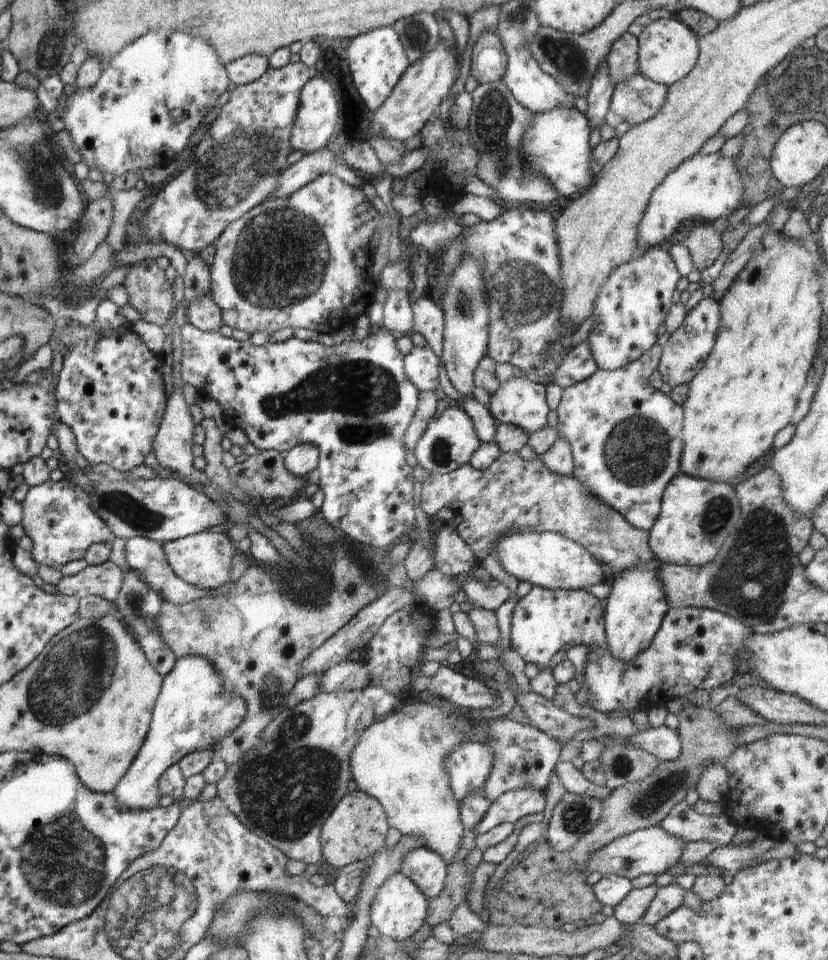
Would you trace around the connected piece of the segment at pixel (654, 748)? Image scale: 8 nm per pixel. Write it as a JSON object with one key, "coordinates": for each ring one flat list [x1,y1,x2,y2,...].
{"coordinates":[[665,725,638,731,630,739,626,739,625,743,637,744,660,761,673,761,681,755,679,732,676,729,669,729]]}

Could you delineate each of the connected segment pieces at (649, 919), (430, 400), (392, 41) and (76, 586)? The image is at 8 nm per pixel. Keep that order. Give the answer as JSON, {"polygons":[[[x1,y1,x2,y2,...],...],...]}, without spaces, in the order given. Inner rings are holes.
{"polygons":[[[676,882,658,888,657,893,654,895,654,900,652,900,648,910,644,913,641,922,654,926,659,920,662,920,683,904,684,893,684,889]],[[419,391,416,412,403,436,405,448,408,451,413,451,420,435,425,431,428,421,434,416,438,400,434,391]],[[392,26,373,28,372,32,360,33,346,47,347,61,354,86,364,104,375,112,390,96,392,89,411,63,406,56,403,44]],[[108,560,99,565,88,565,75,575,63,576,56,585,56,590,60,595,73,596,79,600,82,600,85,596,94,595,105,598,112,604,114,599,118,598,124,575,126,575,126,572,120,568,120,564]]]}

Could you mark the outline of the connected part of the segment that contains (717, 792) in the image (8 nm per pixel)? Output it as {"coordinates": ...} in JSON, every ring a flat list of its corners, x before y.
{"coordinates":[[710,763,703,768,695,786,699,798,706,802,721,802,728,795,729,784,727,770,722,763]]}

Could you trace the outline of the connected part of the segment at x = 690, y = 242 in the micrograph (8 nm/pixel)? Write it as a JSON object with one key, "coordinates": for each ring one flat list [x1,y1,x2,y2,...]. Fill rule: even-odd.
{"coordinates":[[710,223,692,228,684,244,691,254,693,265,699,271,708,268,723,251,721,235]]}

